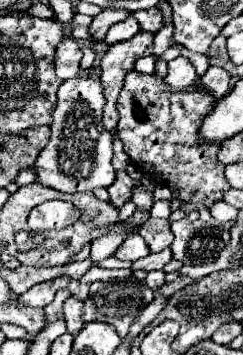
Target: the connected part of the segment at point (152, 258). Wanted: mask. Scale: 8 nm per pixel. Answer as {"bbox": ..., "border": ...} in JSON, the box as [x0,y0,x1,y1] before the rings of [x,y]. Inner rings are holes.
{"bbox":[133,248,173,272],"border":[[[165,248],[163,252],[159,254],[149,254],[137,262],[133,262],[133,270],[145,270],[145,272],[151,272],[151,270],[161,270],[169,260],[173,258],[171,254],[171,248]]]}

